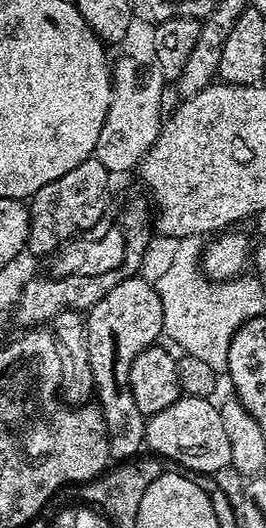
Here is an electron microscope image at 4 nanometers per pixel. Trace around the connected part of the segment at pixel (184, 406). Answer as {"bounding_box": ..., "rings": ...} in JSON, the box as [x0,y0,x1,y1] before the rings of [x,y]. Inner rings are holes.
{"bounding_box":[145,395,231,475],"rings":[[[183,395],[171,403],[171,407],[163,407],[163,411],[148,418],[145,422],[145,445],[148,452],[166,462],[178,461],[182,470],[194,474],[212,475],[231,465],[231,443],[227,440],[227,431],[223,431],[221,410],[213,404],[212,400]]]}

